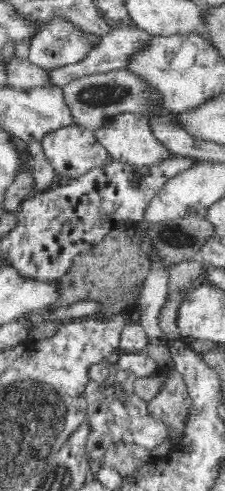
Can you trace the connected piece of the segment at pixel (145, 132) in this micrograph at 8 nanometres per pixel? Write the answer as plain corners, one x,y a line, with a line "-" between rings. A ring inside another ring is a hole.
127,113
127,115
117,114
117,117
113,117
104,129
95,133
98,141
111,152
111,157
117,161
141,167
153,167
153,165
161,165
165,161
173,161
173,159
178,158
175,150
171,150
155,136
149,120
140,115
131,113

